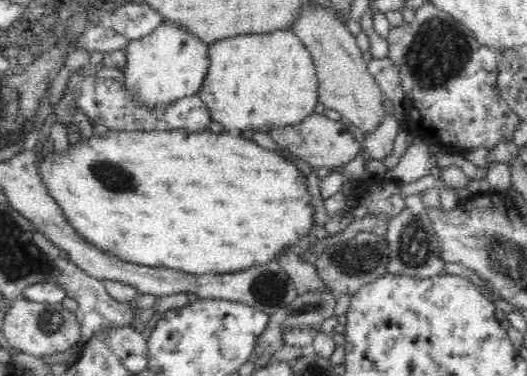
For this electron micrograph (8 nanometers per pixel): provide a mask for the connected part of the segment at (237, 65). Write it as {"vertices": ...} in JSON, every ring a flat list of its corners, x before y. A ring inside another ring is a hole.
{"vertices":[[288,30,268,34,240,34,208,43,210,66,198,96,209,109,212,120,220,122,227,132,268,130,276,126,292,126,315,113,319,102,319,77,306,45]]}

